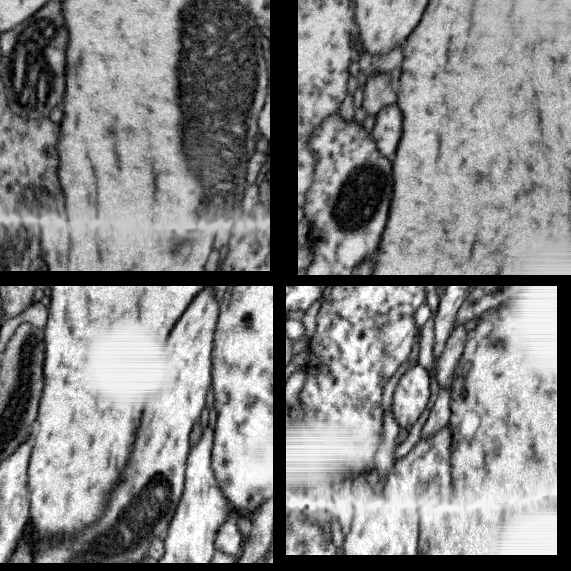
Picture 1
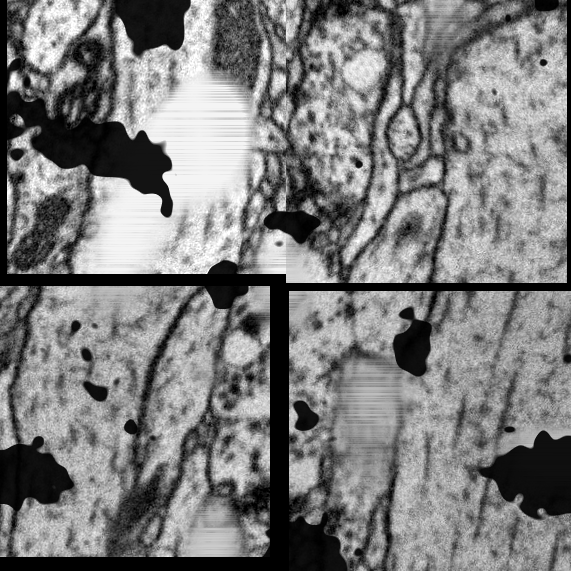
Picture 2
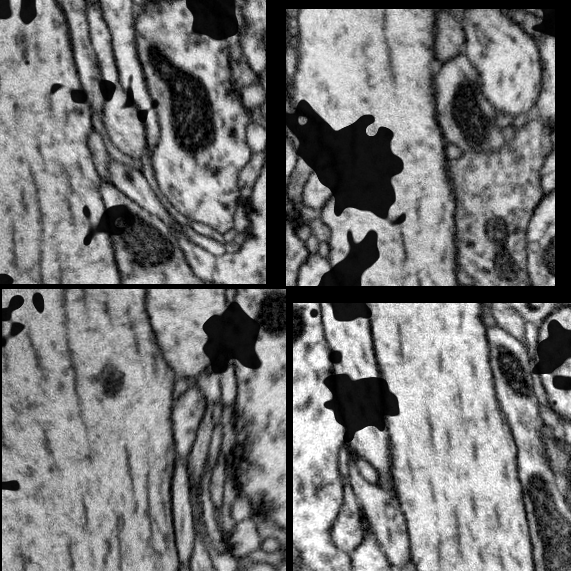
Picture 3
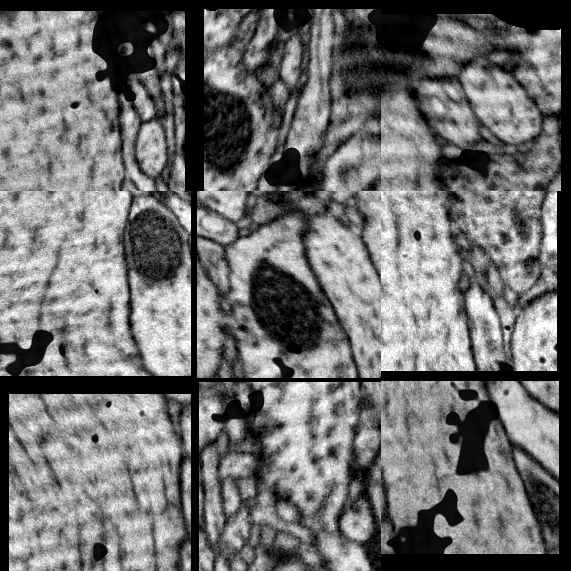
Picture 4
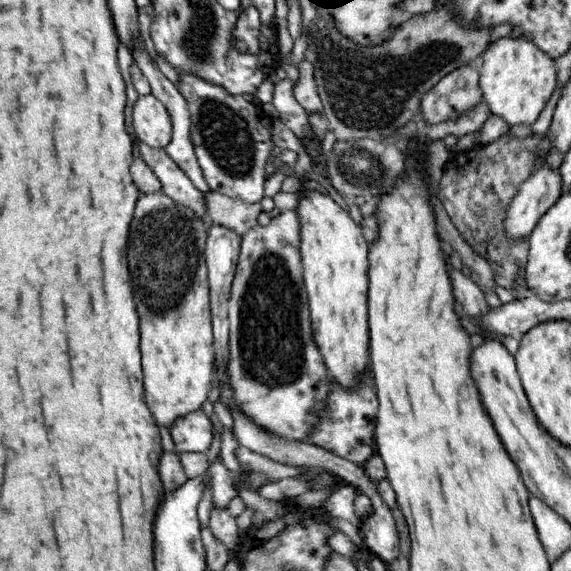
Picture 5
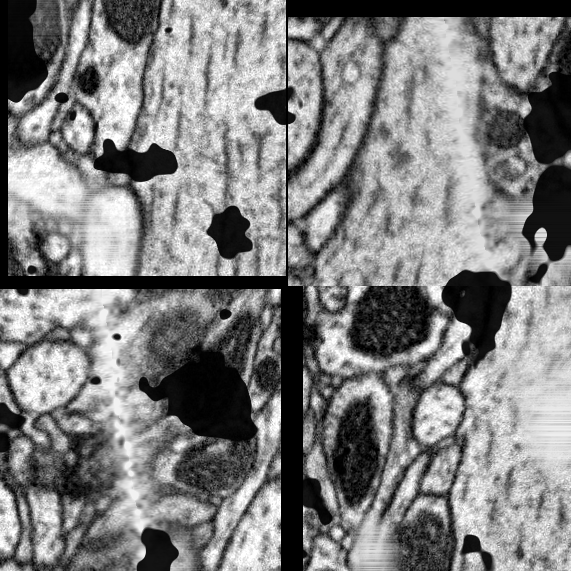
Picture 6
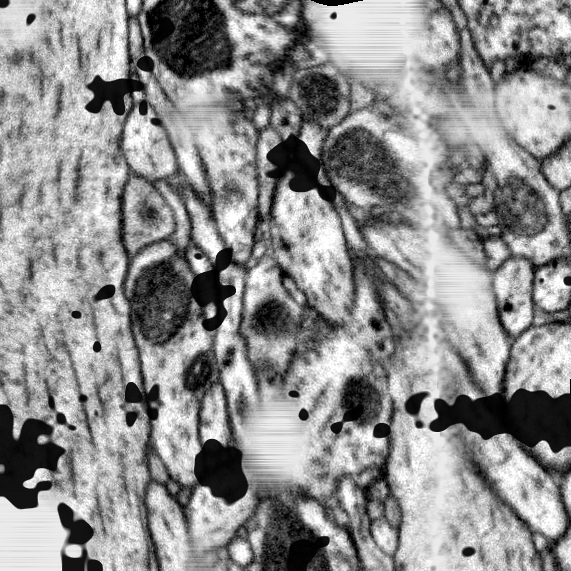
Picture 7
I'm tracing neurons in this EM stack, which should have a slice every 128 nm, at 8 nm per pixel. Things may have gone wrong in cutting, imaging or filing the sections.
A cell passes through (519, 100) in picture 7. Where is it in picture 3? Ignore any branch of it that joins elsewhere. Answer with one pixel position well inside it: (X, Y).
(510, 62)

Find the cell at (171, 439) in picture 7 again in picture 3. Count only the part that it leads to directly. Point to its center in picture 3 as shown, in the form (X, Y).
(189, 298)

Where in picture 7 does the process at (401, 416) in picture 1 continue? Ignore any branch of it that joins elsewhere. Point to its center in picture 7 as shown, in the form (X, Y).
(145, 141)

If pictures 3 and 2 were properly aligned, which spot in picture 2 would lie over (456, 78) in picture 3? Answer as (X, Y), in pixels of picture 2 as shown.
(108, 49)

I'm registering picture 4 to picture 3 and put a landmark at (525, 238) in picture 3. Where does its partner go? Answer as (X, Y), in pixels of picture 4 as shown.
(546, 212)

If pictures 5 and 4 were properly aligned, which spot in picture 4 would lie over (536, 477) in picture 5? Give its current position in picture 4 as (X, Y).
(524, 449)

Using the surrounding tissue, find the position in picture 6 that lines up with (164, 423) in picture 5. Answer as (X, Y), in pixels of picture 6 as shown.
(117, 130)

